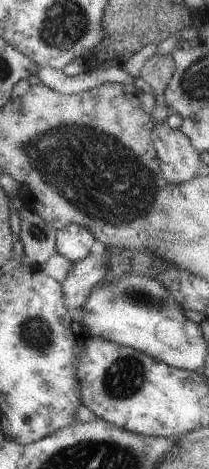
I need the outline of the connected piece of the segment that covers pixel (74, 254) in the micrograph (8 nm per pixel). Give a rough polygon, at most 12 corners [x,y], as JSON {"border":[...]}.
{"border":[[79,224],[56,230],[56,253],[75,263],[96,237]]}

